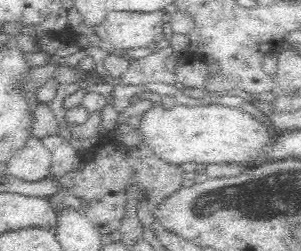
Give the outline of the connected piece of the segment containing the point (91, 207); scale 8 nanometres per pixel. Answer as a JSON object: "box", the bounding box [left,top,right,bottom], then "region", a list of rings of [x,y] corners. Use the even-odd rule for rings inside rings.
{"box":[48,132,185,235],"region":[[[137,132],[139,146],[127,146],[127,144],[119,144],[117,141],[107,139],[101,136],[101,140],[96,145],[93,145],[91,150],[85,152],[79,157],[79,162],[62,176],[50,176],[50,180],[57,186],[57,191],[51,194],[48,198],[53,204],[53,208],[57,212],[77,212],[80,216],[87,218],[89,222],[98,230],[101,235],[112,235],[117,230],[123,220],[127,218],[127,190],[133,188],[133,192],[137,194],[138,204],[142,200],[148,202],[154,215],[159,212],[159,208],[169,202],[169,198],[183,187],[185,181],[185,170],[181,166],[173,166],[169,162],[163,162],[161,158],[157,158],[153,154],[153,147],[145,142],[145,137],[142,132]]]}

